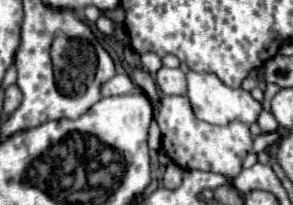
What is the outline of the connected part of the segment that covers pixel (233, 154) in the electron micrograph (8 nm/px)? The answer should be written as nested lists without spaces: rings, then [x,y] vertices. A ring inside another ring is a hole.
[[[163,97],[159,115],[155,117],[161,127],[163,137],[163,149],[165,153],[181,167],[181,169],[199,169],[199,171],[213,171],[227,175],[229,179],[237,177],[241,171],[241,163],[251,149],[251,133],[249,125],[241,121],[233,121],[229,125],[211,125],[205,121],[199,121],[193,111],[189,109],[187,97]]]

